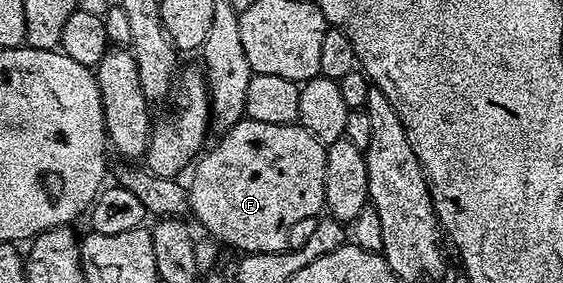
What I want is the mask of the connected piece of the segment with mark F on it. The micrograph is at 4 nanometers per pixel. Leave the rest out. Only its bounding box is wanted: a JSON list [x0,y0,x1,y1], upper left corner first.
[189,117,327,253]

